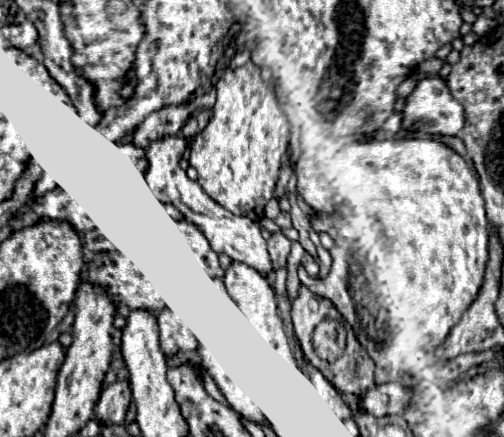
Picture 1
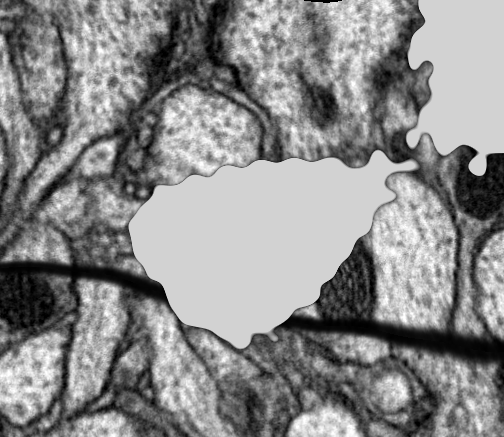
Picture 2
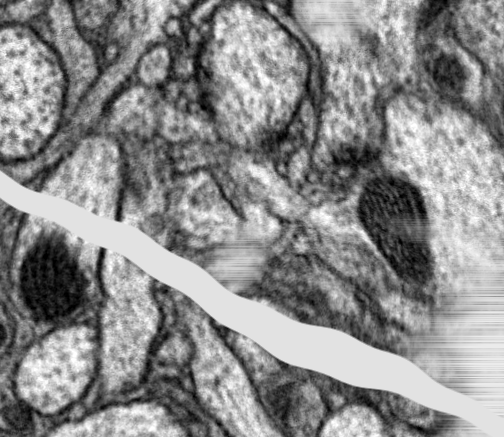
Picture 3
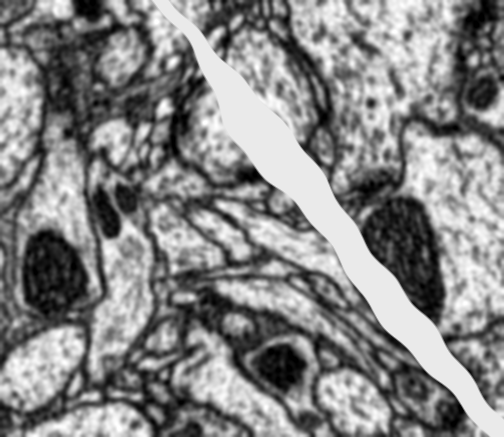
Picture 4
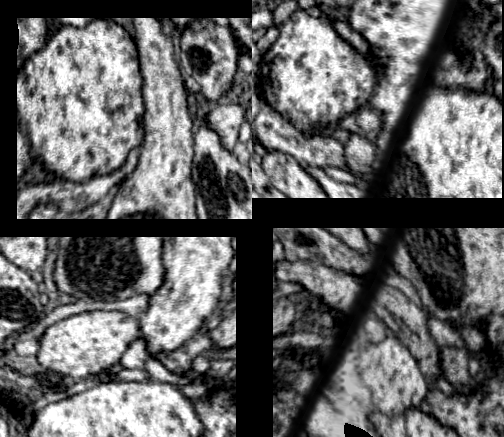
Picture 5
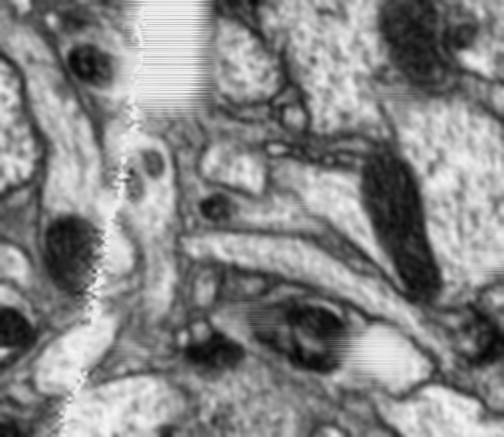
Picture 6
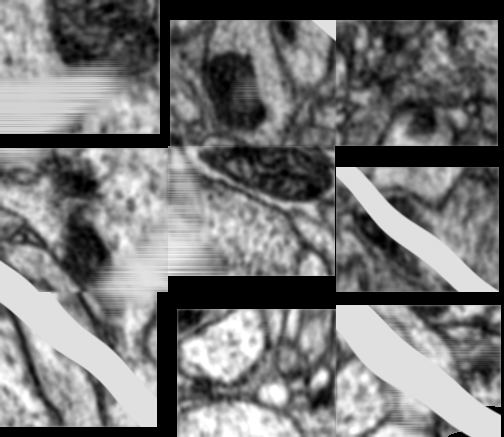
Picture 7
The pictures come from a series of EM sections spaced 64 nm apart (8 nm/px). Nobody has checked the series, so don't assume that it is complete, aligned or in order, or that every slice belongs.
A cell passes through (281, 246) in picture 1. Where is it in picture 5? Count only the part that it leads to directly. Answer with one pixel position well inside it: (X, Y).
(359, 151)

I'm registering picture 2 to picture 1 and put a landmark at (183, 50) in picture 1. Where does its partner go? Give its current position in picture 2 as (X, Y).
(104, 86)

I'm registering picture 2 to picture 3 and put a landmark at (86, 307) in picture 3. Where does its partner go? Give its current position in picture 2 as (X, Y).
(61, 316)

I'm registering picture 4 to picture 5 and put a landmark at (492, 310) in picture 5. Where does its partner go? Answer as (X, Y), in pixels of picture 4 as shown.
(473, 335)

